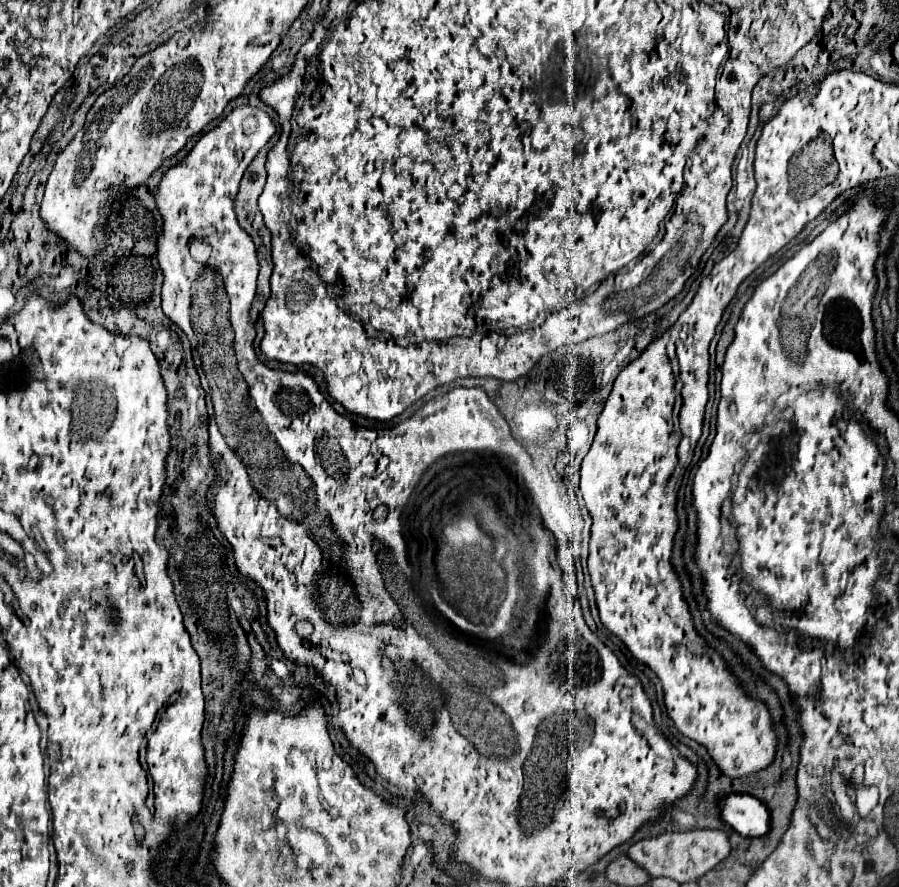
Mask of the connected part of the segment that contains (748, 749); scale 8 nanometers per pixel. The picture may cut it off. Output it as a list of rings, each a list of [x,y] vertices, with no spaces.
[[[646,348],[636,360],[622,368],[604,404],[604,410],[598,416],[598,432],[590,452],[582,460],[580,476],[580,490],[594,520],[588,568],[602,624],[660,678],[664,688],[664,704],[674,726],[686,738],[704,744],[712,760],[726,776],[740,778],[766,768],[774,760],[776,734],[770,726],[770,714],[764,702],[744,694],[738,688],[736,678],[728,672],[724,660],[712,648],[708,648],[694,630],[688,604],[682,598],[678,576],[672,572],[672,540],[678,530],[678,522],[674,508],[676,494],[666,494],[666,484],[676,468],[676,450],[680,442],[672,422],[672,410],[676,402],[674,384],[676,376],[672,374],[668,352]]]

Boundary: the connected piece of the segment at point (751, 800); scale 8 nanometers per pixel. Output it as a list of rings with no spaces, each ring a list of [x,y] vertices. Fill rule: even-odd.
[[[724,794],[718,798],[718,808],[720,818],[742,836],[764,836],[770,828],[770,814],[766,806],[750,794]]]

